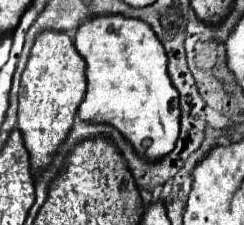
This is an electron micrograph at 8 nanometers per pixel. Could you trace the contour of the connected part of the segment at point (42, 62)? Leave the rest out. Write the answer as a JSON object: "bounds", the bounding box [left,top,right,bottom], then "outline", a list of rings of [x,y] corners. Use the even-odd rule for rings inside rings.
{"bounds":[19,31,85,175],"outline":[[[43,31],[31,49],[27,67],[21,75],[19,89],[19,131],[23,133],[25,147],[31,155],[31,171],[37,175],[43,167],[51,163],[53,153],[67,137],[75,111],[83,101],[85,93],[83,77],[83,57],[73,45],[73,39],[67,33],[47,33]]]}

